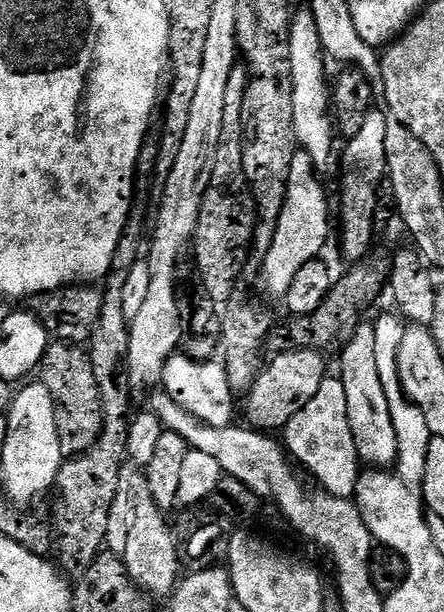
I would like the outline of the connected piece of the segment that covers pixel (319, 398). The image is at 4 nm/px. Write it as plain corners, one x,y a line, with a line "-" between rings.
325,376
322,387
318,387
318,395
314,395
314,399
310,399
310,403
306,403
306,407
302,407
302,411
298,411
298,415
284,426
282,441
287,452
320,480
319,488
323,492
335,497
355,498
362,462
356,454
354,435
350,435
350,419
346,419
346,391
339,379

